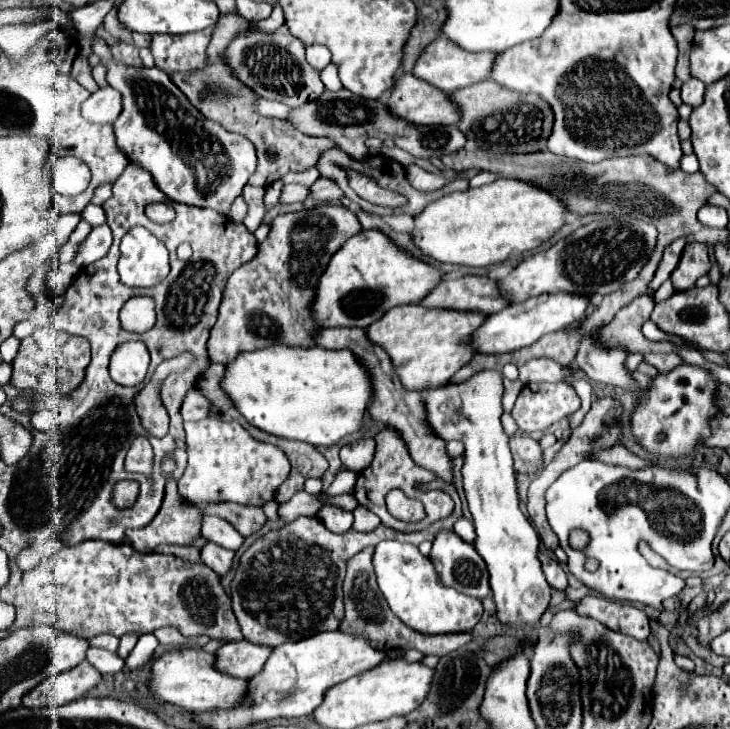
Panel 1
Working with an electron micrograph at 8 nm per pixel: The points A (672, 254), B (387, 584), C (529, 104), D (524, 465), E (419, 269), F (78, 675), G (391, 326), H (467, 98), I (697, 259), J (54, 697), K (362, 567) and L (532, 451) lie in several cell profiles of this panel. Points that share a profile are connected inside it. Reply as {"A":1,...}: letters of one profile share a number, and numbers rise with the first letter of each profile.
{"A":1,"B":2,"C":3,"D":4,"E":5,"F":6,"G":7,"H":3,"I":8,"J":6,"K":9,"L":4}

